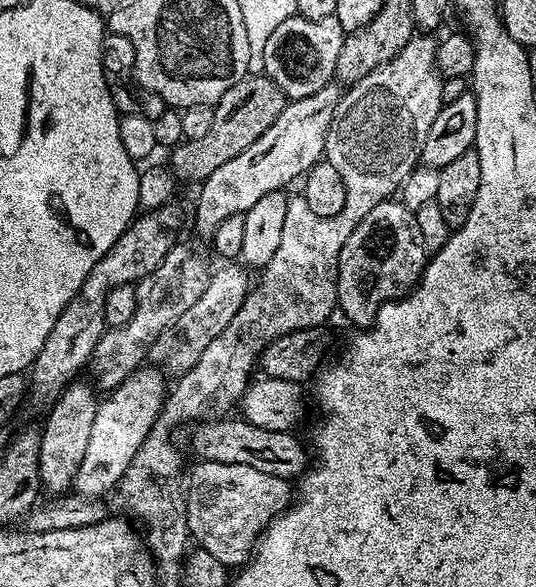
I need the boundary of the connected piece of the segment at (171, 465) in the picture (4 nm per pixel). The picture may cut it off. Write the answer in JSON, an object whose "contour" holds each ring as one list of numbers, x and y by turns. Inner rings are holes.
{"contour":[[431,34,412,36,411,41,401,50,401,54,397,54,377,70,365,74,365,78,356,80,340,95,337,106,333,110,333,118,329,122,325,159,333,166,337,166,345,182,345,206,341,214,321,218,305,206,284,207,283,220,279,224,279,241,273,258,269,258,269,262,258,273,259,281,256,284,254,281,241,310,233,314,233,322,229,322,229,326,225,326,225,330,221,330,221,334,217,334,217,338,213,338,213,342,205,346,201,358,197,358,197,366,193,366,174,381,175,384,168,391,161,414,151,428,151,433,137,450,124,476,120,478,119,485,113,493,115,504,123,511,120,513,136,521,139,519,143,523,141,532,145,537,146,547,156,561,168,560,169,563,178,565,189,544,187,497,184,489,180,485,178,488,171,481,177,479,179,475,180,479,185,472,182,454,177,449,171,448,171,427,181,423,182,420,202,422,226,417,230,413,227,411,234,404,236,407,242,401,243,392,253,379,251,371,256,371,259,356,271,342,291,332,326,325,331,311,333,313,336,311,341,246,345,246,349,234,357,230,357,222,361,222,361,218,365,218,365,214,373,210,373,206,377,206,382,200,394,197,402,189,408,174,414,172,422,161,429,126,433,126,437,114,443,108,441,90,444,79,435,66,437,40,433,37,434,35]]}

